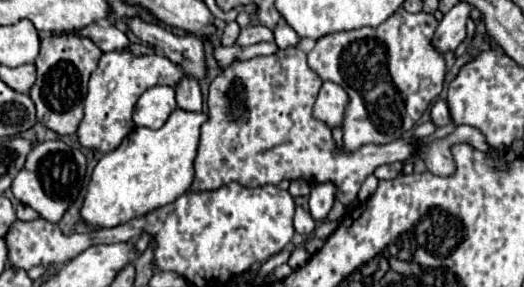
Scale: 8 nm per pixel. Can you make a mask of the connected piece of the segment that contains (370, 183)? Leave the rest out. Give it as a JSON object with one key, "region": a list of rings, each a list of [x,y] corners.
{"region":[[[369,175],[363,181],[361,189],[359,189],[359,201],[367,201],[367,197],[371,197],[371,193],[375,193],[375,189],[377,189],[377,177],[375,175]]]}

